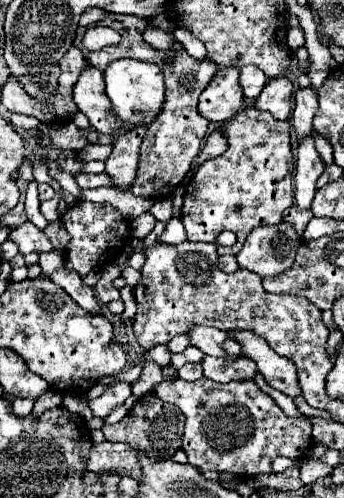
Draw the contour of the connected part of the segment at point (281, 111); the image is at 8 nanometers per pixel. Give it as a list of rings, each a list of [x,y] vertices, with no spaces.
[[[276,77],[270,79],[260,93],[260,97],[254,101],[254,107],[260,111],[272,113],[276,119],[288,119],[290,117],[290,99],[292,99],[292,81],[288,77]]]

